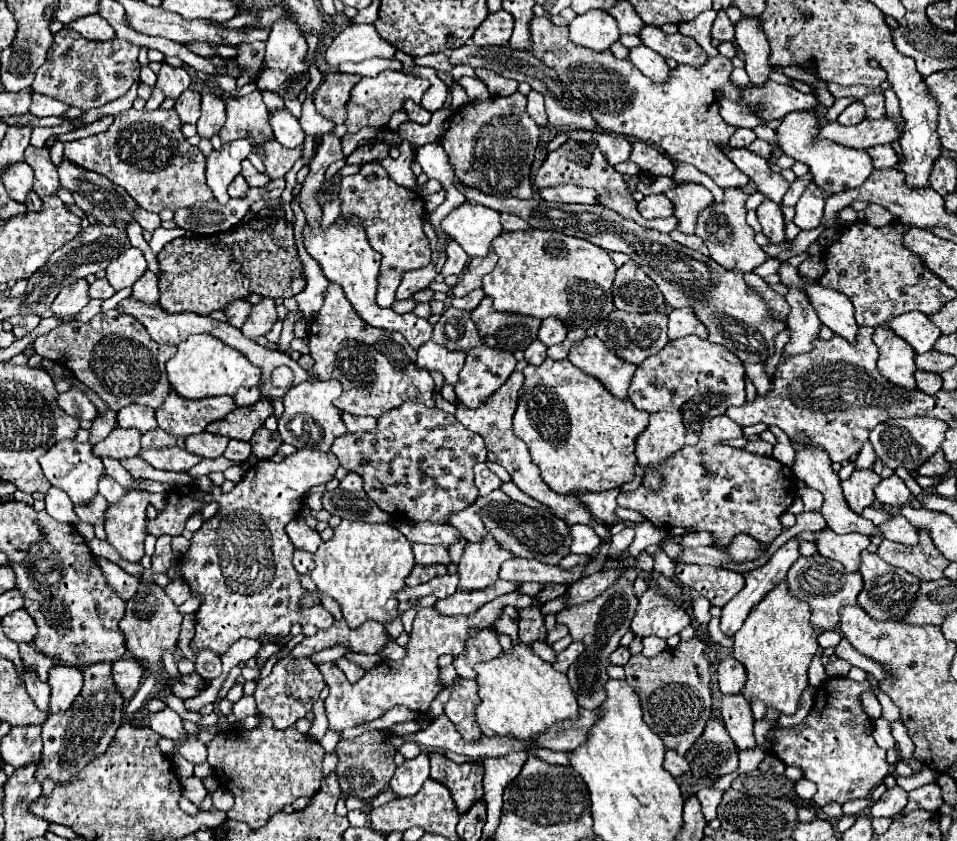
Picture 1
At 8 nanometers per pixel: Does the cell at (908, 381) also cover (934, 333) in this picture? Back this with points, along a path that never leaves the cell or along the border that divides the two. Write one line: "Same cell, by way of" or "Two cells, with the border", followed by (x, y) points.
Two cells, with the border (887, 324), (892, 329), (892, 332), (895, 332), (901, 339), (909, 343), (916, 354)

